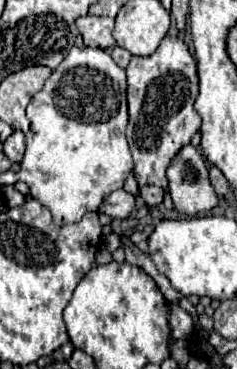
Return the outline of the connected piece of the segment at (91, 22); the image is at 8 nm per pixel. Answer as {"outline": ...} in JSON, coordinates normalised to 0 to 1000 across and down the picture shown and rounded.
{"outline":[[[350,43],[325,54],[325,76],[350,98],[359,125],[409,125],[409,130],[477,130],[485,108],[468,98],[477,87],[477,54],[451,43]]]}

